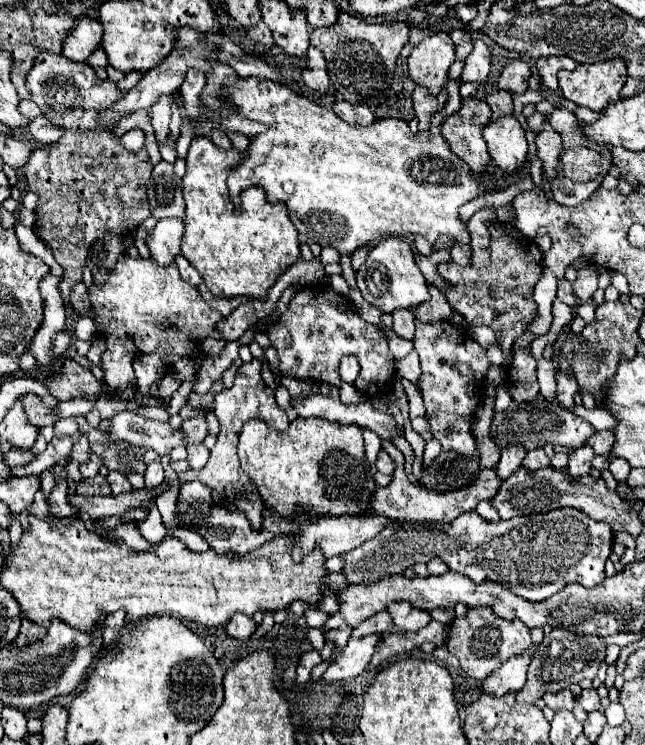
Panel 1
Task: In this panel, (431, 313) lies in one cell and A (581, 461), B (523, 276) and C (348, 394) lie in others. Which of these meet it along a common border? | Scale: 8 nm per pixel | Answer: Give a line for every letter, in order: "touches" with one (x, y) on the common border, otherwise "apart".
A: apart
B: touches (447, 300)
C: apart

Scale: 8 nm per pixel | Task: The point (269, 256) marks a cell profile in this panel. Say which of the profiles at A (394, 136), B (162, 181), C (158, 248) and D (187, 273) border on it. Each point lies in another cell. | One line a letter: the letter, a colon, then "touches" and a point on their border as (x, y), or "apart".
A: touches (264, 196)
B: touches (183, 199)
C: touches (182, 236)
D: touches (193, 267)

